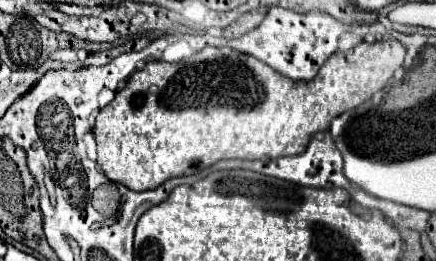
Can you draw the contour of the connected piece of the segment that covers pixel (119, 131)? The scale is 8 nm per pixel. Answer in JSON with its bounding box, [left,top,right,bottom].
[94,40,406,192]

